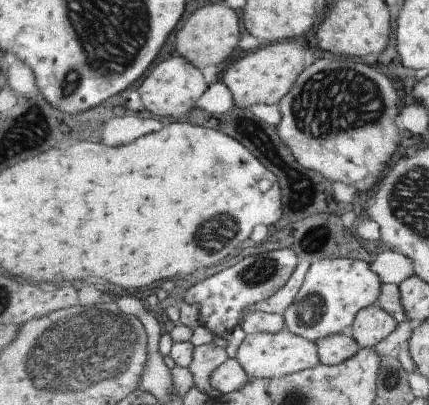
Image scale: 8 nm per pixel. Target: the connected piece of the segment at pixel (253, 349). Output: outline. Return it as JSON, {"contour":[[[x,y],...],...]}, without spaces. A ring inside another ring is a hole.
{"contour":[[[287,328],[276,334],[265,332],[247,335],[239,345],[235,357],[251,378],[261,379],[282,378],[320,363],[319,345]]]}

